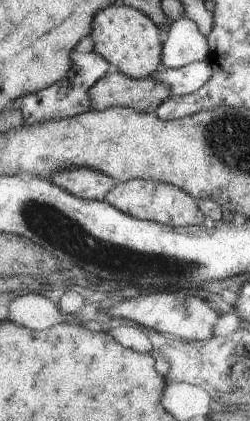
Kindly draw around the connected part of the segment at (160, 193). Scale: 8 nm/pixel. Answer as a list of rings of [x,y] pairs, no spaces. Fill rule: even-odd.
[[[132,178],[117,182],[106,192],[103,200],[133,218],[150,220],[172,227],[195,226],[202,224],[203,221],[203,213],[200,213],[197,208],[196,199],[191,198],[176,186],[150,179]]]

